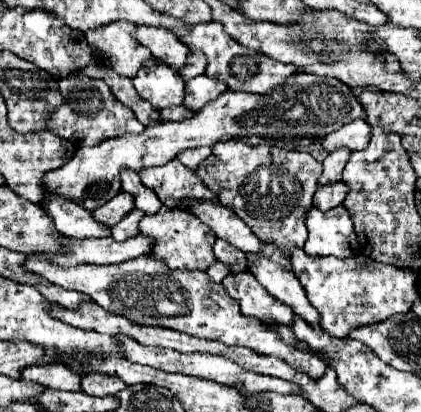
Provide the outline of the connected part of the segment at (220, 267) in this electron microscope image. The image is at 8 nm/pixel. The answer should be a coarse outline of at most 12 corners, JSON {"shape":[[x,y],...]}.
{"shape":[[216,262],[206,270],[212,282],[222,282],[228,266]]}

